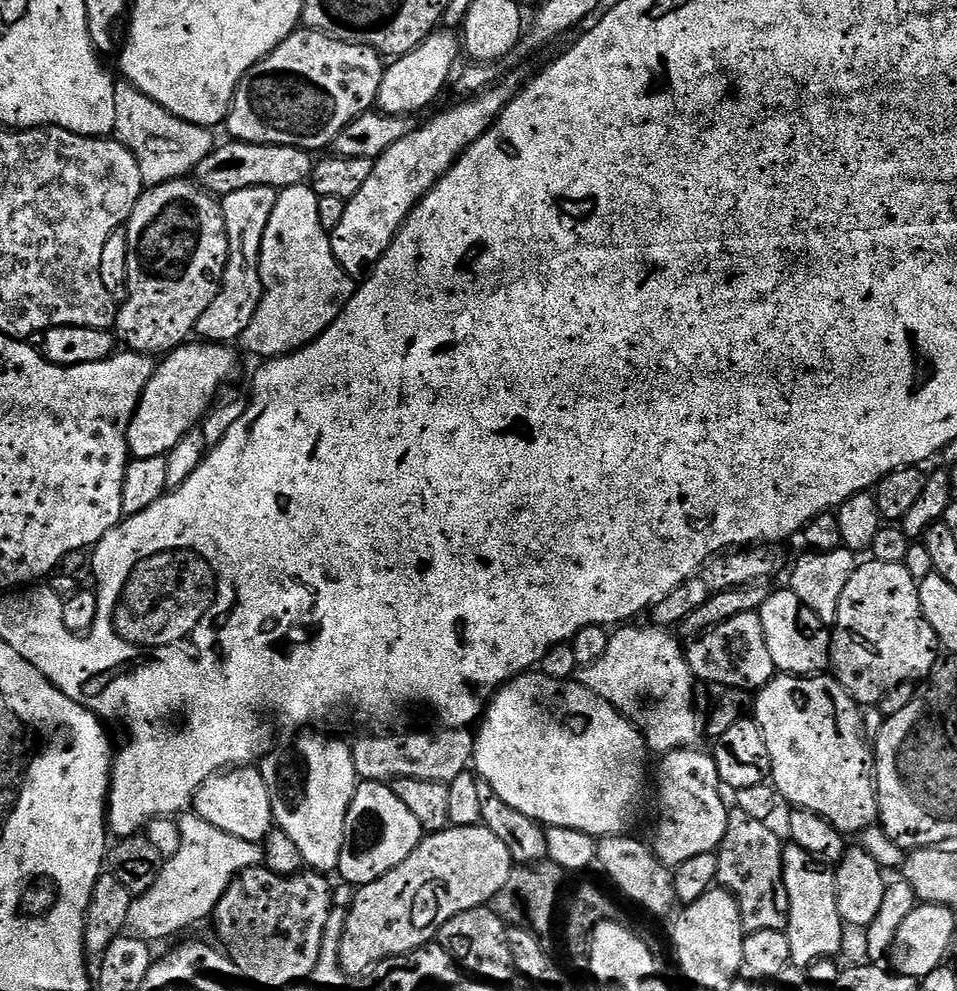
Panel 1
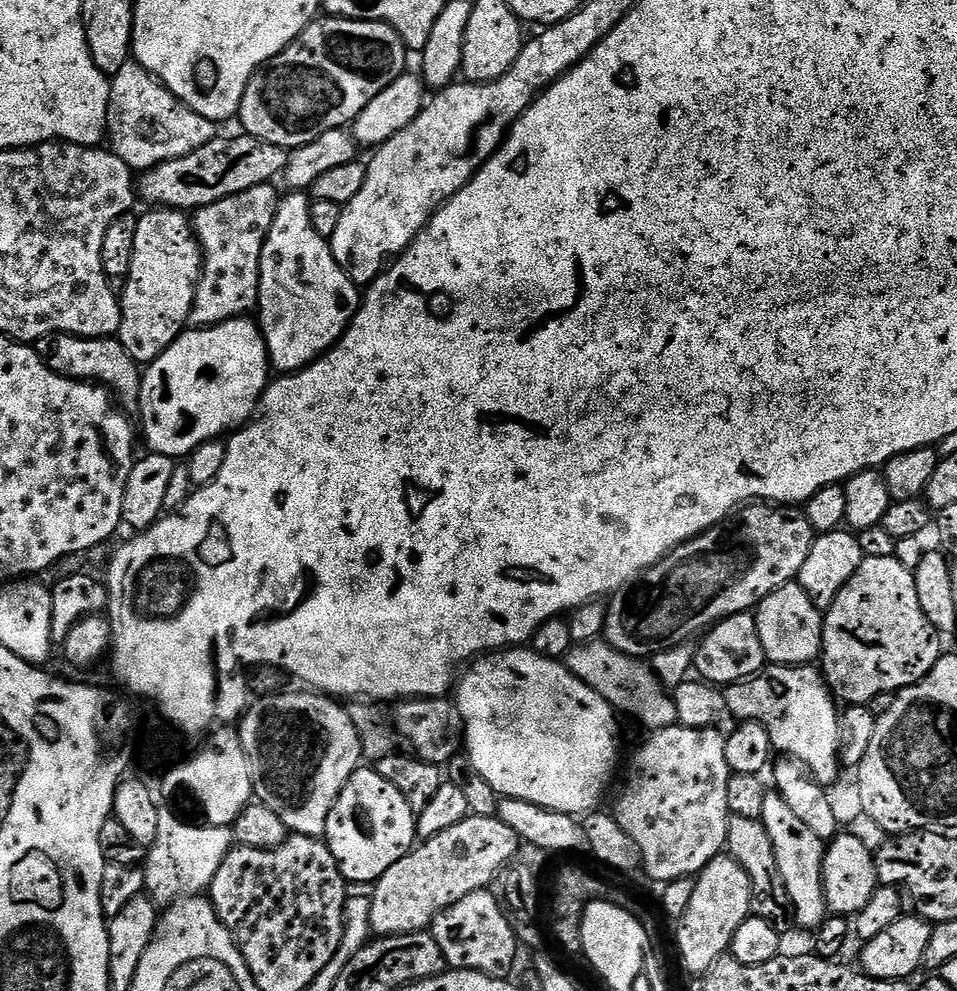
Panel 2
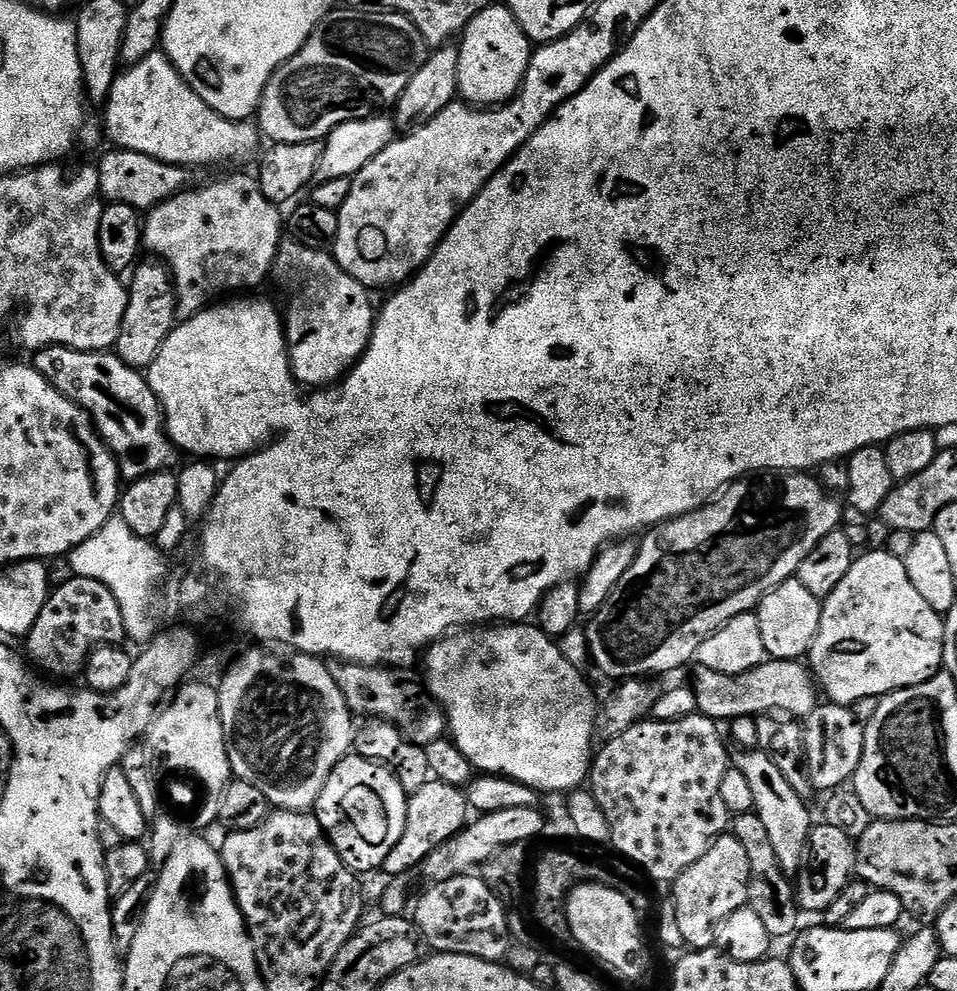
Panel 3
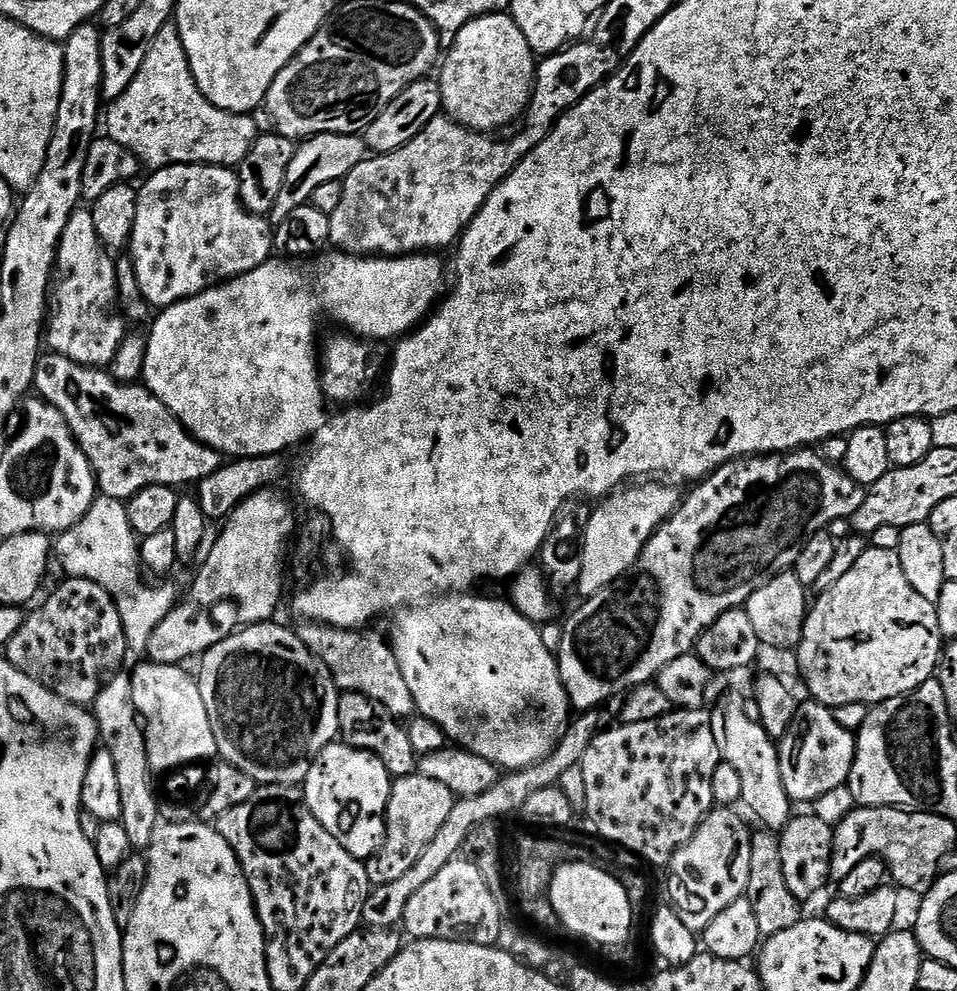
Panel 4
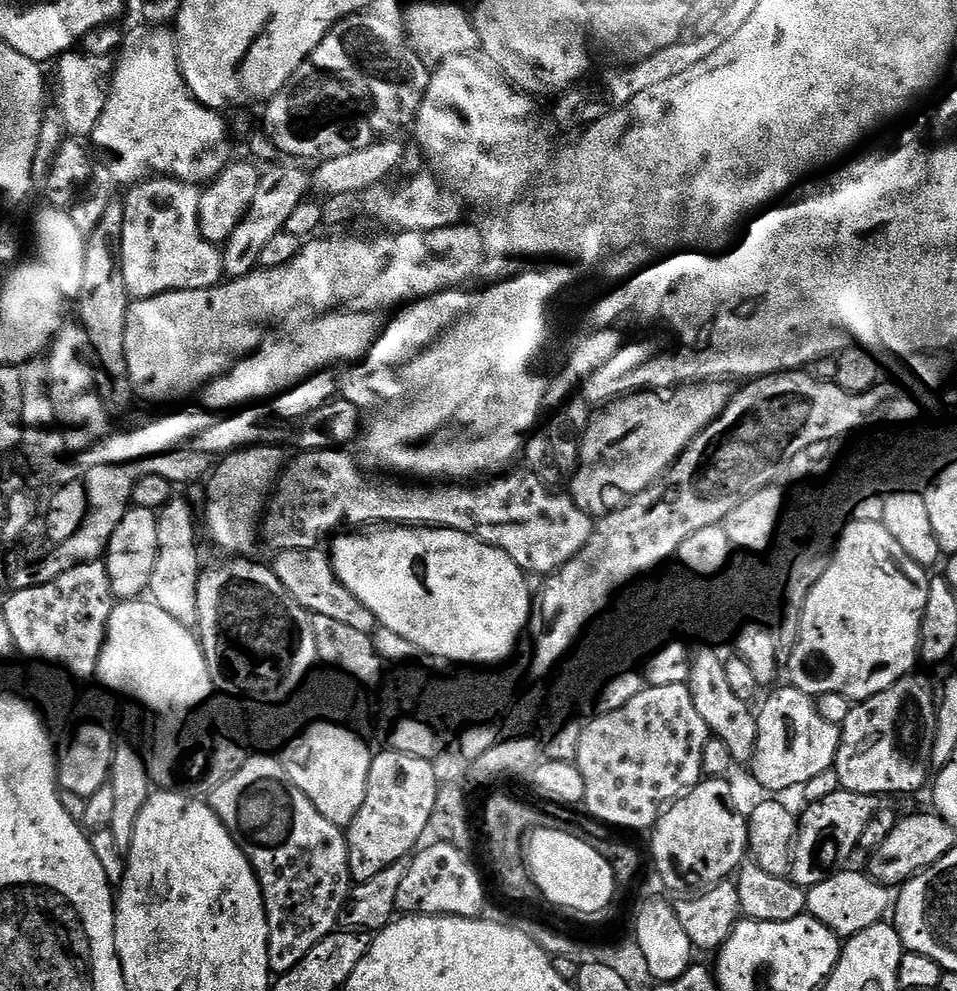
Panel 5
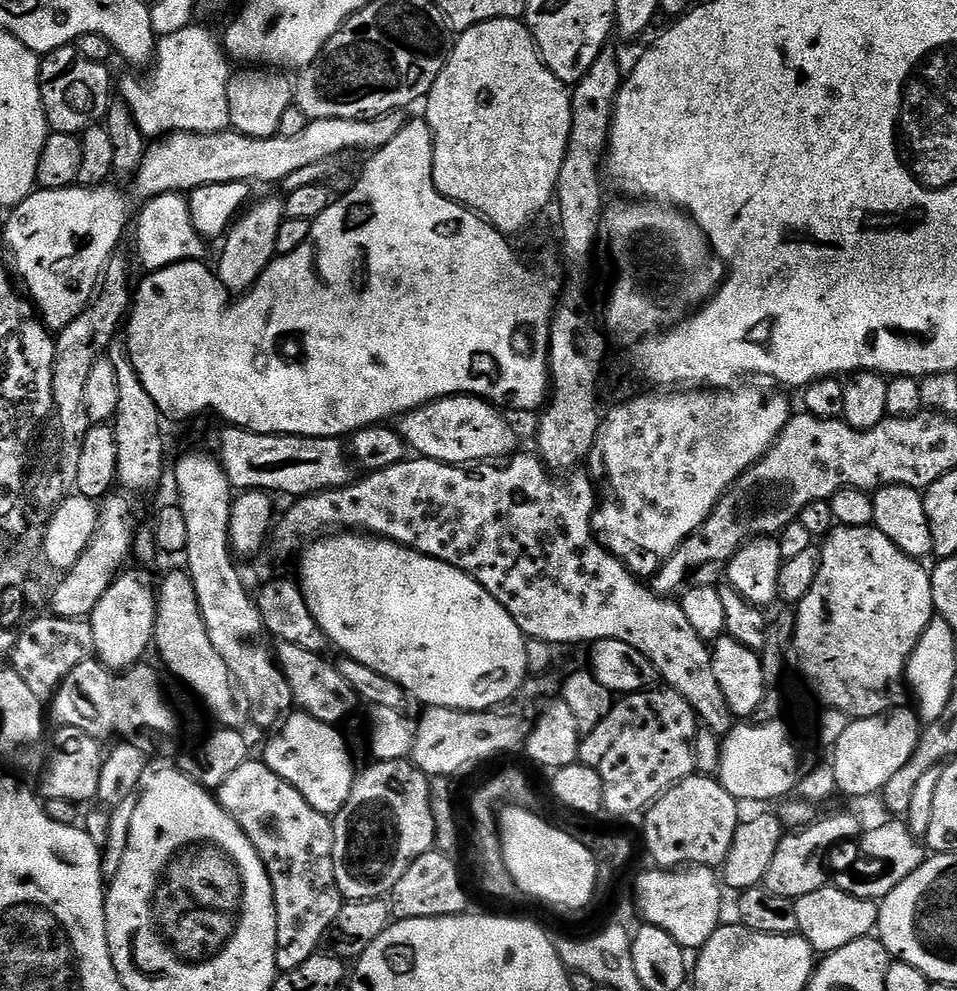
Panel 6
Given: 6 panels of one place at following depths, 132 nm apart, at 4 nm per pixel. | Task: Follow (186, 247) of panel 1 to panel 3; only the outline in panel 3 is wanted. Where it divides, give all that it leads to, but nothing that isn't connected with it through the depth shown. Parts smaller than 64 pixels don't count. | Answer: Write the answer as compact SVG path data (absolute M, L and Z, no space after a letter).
M141 263L131 273L131 276L133 275L132 284L130 280L127 285L126 314L123 315L122 329L119 330L118 342L114 349L127 365L137 370L147 369L152 364L162 342L172 332L178 318L176 289L172 287L169 273L163 263L152 263L156 264L142 265L143 263Z

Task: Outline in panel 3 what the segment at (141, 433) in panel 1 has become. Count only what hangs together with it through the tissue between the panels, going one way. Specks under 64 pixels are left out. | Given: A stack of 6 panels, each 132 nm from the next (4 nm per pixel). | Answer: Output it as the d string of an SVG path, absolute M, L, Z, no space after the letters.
M227 300L213 303L211 306L203 308L198 314L181 319L162 342L157 356L146 369L148 385L154 390L160 403L160 411L164 413L169 440L181 453L193 452L196 455L193 457L211 458L216 462L221 462L220 460L236 462L257 451L261 446L267 445L273 439L274 433L272 431L279 426L280 419L284 416L288 395L294 390L297 391L298 388L296 381L292 378L292 367L288 361L288 343L284 337L284 321L278 308L275 308L268 300Z

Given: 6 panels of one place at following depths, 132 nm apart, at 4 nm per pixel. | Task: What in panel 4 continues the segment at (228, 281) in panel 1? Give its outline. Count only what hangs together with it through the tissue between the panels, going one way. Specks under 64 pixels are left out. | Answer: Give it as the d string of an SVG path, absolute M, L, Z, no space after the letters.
M171 164L165 168L155 169L149 176L152 177L144 185L139 185L136 193L138 214L134 218L130 241L130 259L134 266L134 274L138 278L138 290L144 296L145 305L153 304L156 310L169 308L178 303L179 300L185 300L199 292L205 292L208 288L214 287L215 284L223 284L225 280L233 280L236 276L241 276L258 266L262 266L273 255L273 225L265 217L258 216L245 208L244 203L240 200L240 177L234 174L233 169L219 168L213 164Z

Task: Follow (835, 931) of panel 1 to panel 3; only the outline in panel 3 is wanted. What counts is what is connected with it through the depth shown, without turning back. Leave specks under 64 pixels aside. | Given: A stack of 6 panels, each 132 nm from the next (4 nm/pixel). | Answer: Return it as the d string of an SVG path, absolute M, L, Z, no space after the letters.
M740 750L735 753L734 767L742 770L746 782L750 782L750 791L754 794L754 811L762 818L766 831L770 833L770 842L774 846L774 854L778 854L778 862L782 870L789 874L799 873L802 861L806 856L808 835L812 833L814 819L808 813L805 797L799 796L782 778L778 766L770 762L766 753L759 750Z

